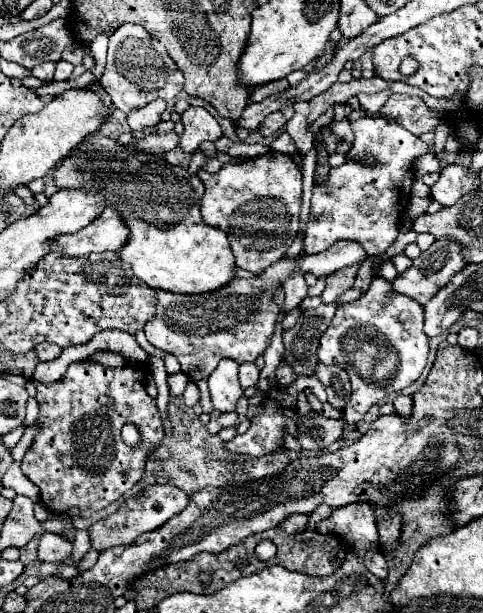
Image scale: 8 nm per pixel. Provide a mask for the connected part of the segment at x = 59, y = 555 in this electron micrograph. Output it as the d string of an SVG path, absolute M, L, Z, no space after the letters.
M44 533L38 545L40 561L66 561L72 557L72 541L62 537L60 533Z

